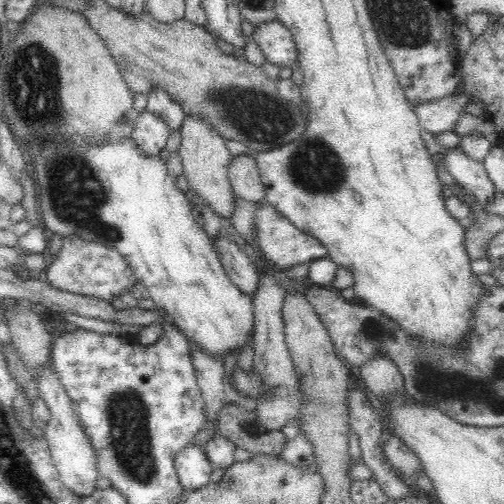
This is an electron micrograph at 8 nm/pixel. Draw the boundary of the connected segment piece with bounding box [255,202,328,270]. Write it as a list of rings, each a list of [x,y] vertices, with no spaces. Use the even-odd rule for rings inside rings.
[[[266,202],[255,210],[255,242],[261,250],[263,257],[278,269],[290,269],[298,264],[328,256],[328,249],[317,239],[296,226],[288,219],[282,217],[270,203]]]

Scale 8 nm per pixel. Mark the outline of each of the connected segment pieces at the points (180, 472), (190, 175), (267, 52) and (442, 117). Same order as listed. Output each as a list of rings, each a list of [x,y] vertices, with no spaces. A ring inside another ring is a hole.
[[[188,444],[174,456],[174,469],[185,490],[198,490],[210,480],[213,468],[202,447]]]
[[[187,114],[180,124],[179,131],[181,144],[178,153],[181,156],[186,184],[201,196],[216,214],[226,219],[230,218],[235,192],[229,179],[229,164],[234,155],[226,149],[226,138],[218,134],[218,131],[207,121]]]
[[[278,19],[258,25],[253,39],[268,62],[292,69],[297,60],[297,48],[292,33]]]
[[[462,86],[458,92],[450,96],[418,102],[410,107],[416,113],[421,128],[435,135],[448,130],[452,131],[452,128],[456,126],[460,112],[464,110],[466,102],[471,99]]]

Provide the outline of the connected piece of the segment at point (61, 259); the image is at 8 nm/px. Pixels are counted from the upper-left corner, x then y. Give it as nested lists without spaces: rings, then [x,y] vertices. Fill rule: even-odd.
[[[78,236],[62,238],[63,246],[58,254],[47,263],[48,283],[57,290],[80,294],[91,298],[110,301],[120,294],[129,292],[137,282],[132,268],[113,248],[88,242]]]

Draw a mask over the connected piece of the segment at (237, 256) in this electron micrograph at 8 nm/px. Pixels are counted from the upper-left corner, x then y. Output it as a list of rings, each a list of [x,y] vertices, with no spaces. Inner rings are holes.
[[[215,235],[210,240],[232,285],[243,294],[256,293],[259,275],[245,252],[236,243],[222,236]]]

